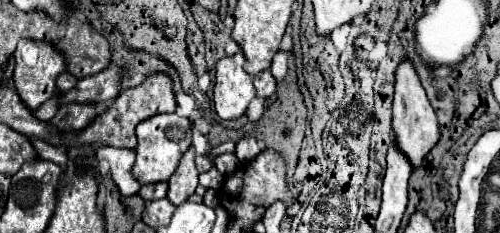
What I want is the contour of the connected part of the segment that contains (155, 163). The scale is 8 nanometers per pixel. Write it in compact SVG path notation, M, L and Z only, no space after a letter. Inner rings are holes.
M161 113L137 125L137 161L133 167L133 175L141 185L167 181L179 165L183 153L191 147L191 121L187 117L179 117L175 113Z

